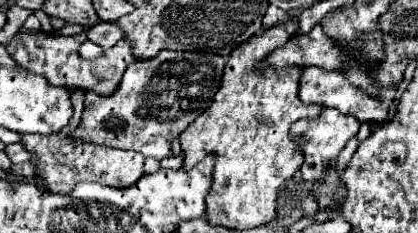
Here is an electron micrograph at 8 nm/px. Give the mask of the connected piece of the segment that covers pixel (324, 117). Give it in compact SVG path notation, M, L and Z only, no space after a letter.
M324 109L320 113L318 119L300 119L290 127L290 137L296 141L296 137L302 135L304 143L302 143L302 153L304 153L304 163L300 167L302 179L306 181L318 181L322 177L324 167L330 161L336 161L338 153L344 149L346 141L350 137L354 137L360 129L360 121L356 121L354 117L344 117L342 113L336 113L336 109Z

